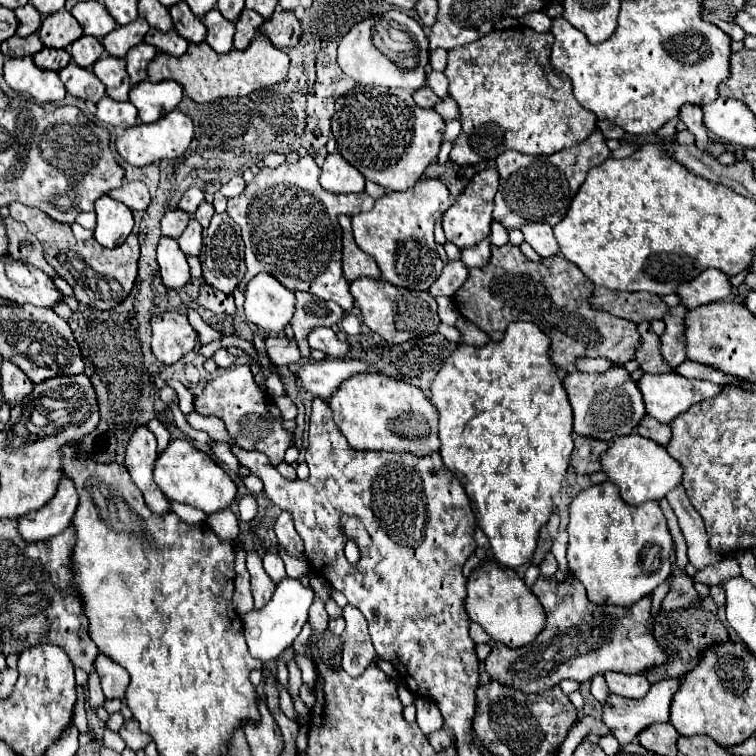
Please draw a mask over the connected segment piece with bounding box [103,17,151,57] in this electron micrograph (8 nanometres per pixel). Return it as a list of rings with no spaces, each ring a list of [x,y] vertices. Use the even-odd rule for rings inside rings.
[[[139,17],[139,19],[131,21],[129,25],[115,27],[109,35],[105,35],[103,37],[103,47],[113,57],[125,57],[131,47],[135,47],[143,41],[143,37],[149,29],[151,29],[149,23]]]

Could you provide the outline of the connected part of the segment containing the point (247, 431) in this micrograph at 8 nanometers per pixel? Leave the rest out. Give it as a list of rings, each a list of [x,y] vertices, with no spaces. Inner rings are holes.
[[[249,365],[221,371],[195,397],[195,411],[199,411],[201,415],[215,415],[223,419],[227,425],[227,431],[231,433],[233,441],[239,447],[261,451],[271,459],[273,465],[279,465],[285,457],[287,447],[291,445],[291,433],[283,429],[281,419],[275,419],[273,415],[269,415],[267,405],[269,405],[269,399],[263,399],[263,389],[257,387]]]

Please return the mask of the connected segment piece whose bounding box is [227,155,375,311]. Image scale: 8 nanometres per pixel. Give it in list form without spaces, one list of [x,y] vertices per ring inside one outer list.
[[[305,155],[293,165],[283,163],[277,169],[263,167],[261,173],[255,175],[251,183],[247,183],[241,195],[229,199],[227,213],[241,227],[243,241],[245,241],[247,273],[237,285],[239,291],[245,291],[245,285],[257,273],[269,273],[291,291],[307,291],[321,299],[331,299],[337,305],[341,305],[343,311],[349,311],[353,307],[353,295],[349,293],[349,283],[343,277],[343,269],[341,269],[341,227],[337,217],[341,213],[369,211],[375,201],[365,191],[351,193],[351,195],[329,193],[319,185],[319,175],[321,175],[321,169],[317,167],[315,159],[311,155]]]

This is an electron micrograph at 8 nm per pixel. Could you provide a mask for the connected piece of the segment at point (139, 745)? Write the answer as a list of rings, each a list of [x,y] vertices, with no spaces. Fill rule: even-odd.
[[[135,719],[125,721],[125,723],[123,723],[123,727],[119,729],[119,735],[123,737],[125,745],[127,745],[129,749],[133,749],[133,751],[143,749],[143,747],[145,747],[145,745],[151,741],[151,735],[143,733],[143,731],[139,729],[139,723],[137,723]]]

